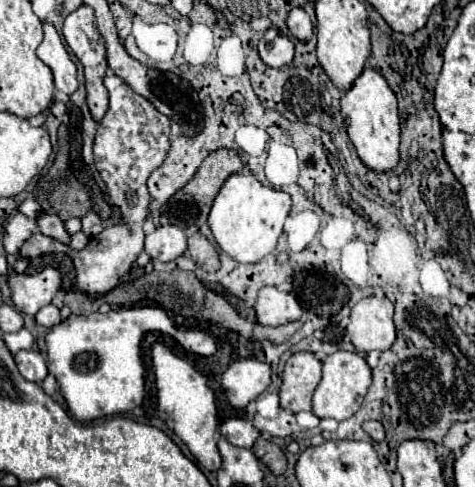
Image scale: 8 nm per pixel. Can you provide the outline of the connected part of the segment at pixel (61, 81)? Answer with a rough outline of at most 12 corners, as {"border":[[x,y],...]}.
{"border":[[50,23],[38,57],[52,69],[56,91],[78,89],[76,63]]}

